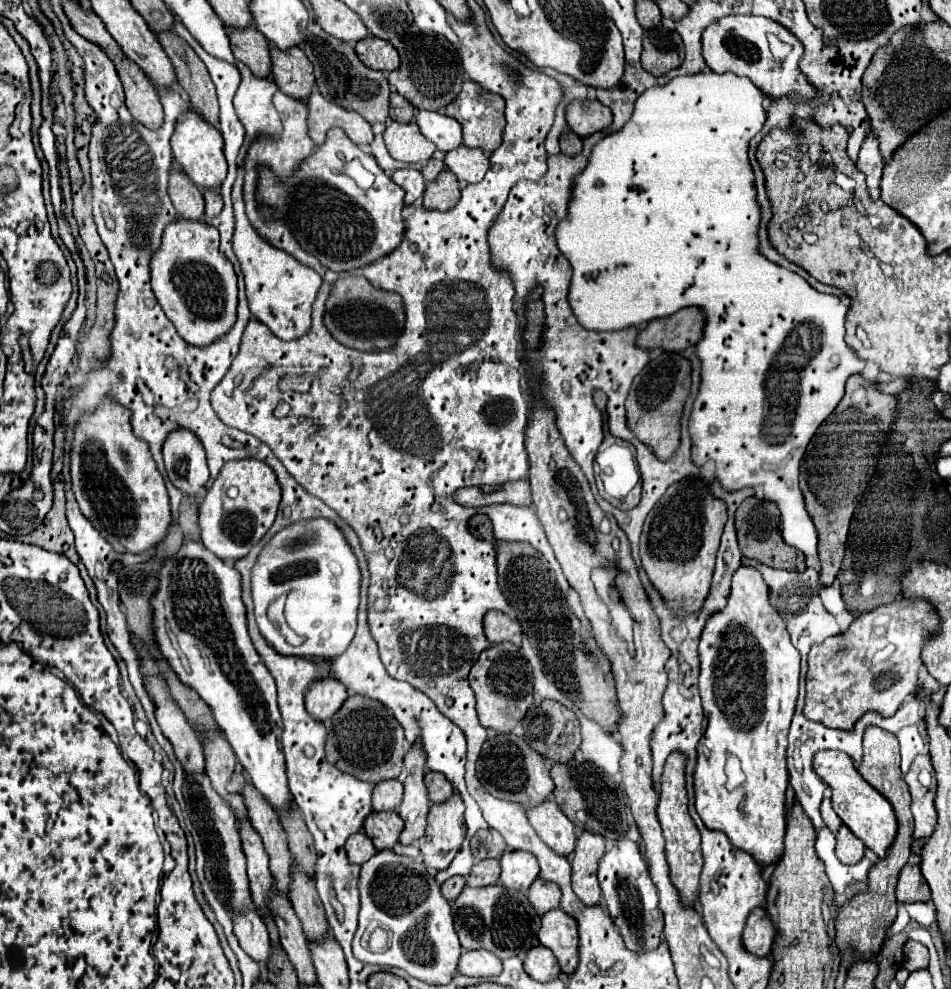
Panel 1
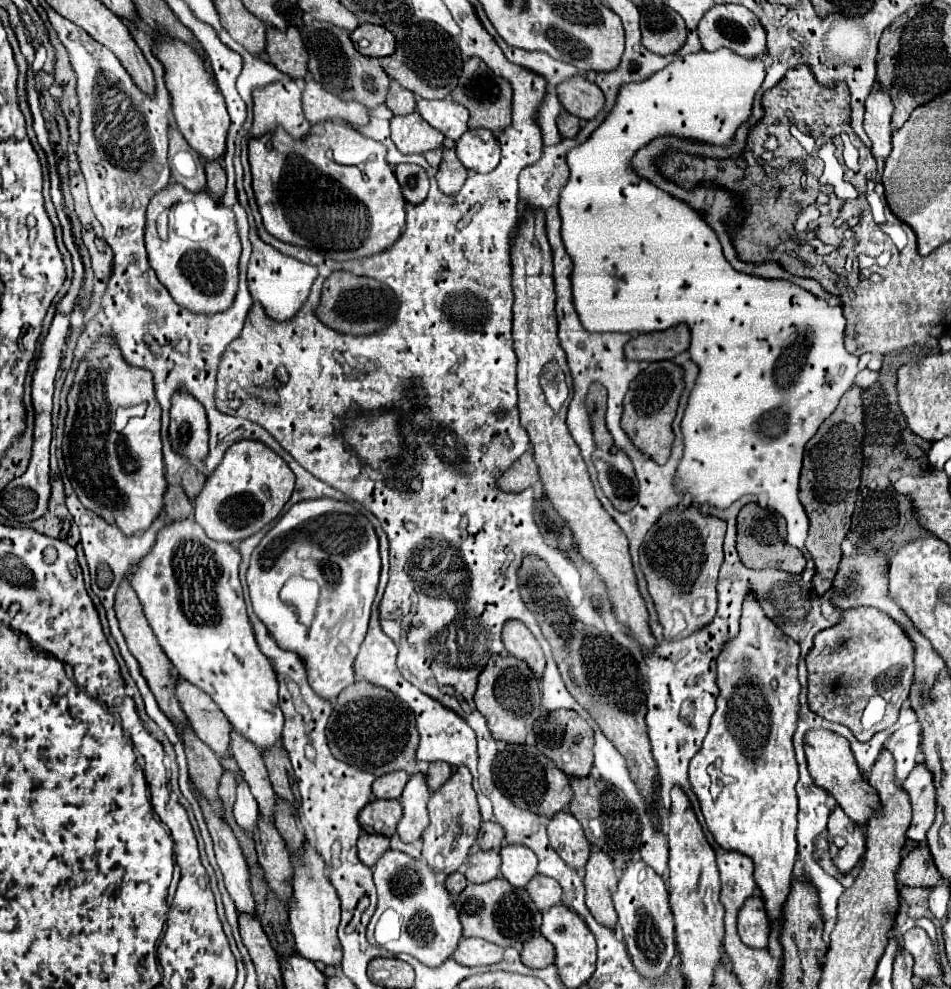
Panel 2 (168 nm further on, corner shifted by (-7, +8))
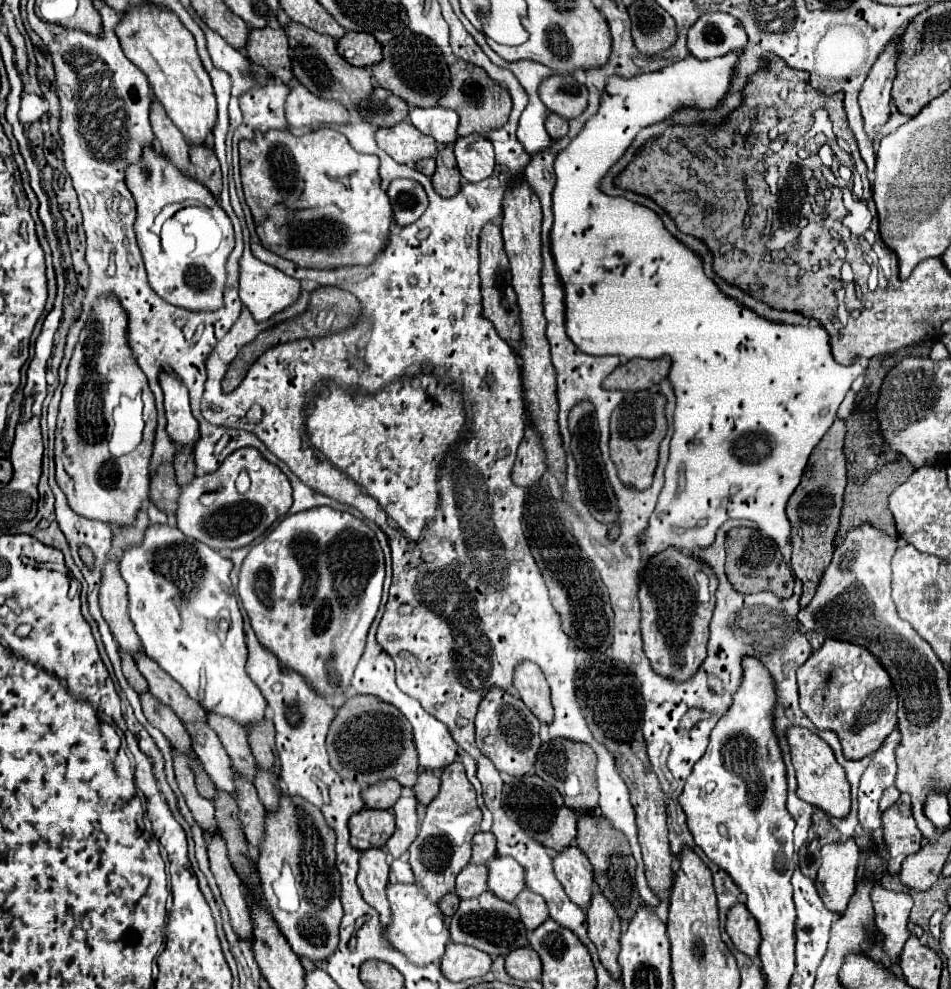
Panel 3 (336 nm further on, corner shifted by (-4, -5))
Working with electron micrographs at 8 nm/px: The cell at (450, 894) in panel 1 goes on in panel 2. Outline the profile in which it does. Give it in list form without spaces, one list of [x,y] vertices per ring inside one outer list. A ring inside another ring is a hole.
[[[452,873],[452,875],[448,875],[448,879],[446,879],[446,889],[448,889],[448,893],[454,895],[454,897],[456,897],[466,885],[468,885],[468,881],[466,881],[464,873]]]

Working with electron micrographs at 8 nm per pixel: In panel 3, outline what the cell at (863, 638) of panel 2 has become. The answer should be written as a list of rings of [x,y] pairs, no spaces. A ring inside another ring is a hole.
[[[827,640],[797,670],[799,704],[805,716],[825,730],[833,730],[847,760],[861,760],[875,752],[897,726],[897,694],[889,674],[867,650],[839,640]]]

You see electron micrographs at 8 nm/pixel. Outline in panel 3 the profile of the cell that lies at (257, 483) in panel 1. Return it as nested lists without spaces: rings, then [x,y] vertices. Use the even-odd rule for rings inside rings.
[[[239,448],[233,454],[229,454],[215,472],[195,476],[193,482],[181,488],[175,516],[177,516],[177,528],[183,534],[215,550],[223,550],[223,548],[233,550],[233,548],[243,548],[261,534],[265,534],[275,520],[279,520],[289,512],[291,504],[293,504],[291,484],[287,476],[275,464],[267,462],[259,454],[259,450]],[[241,470],[247,470],[251,476],[251,488],[245,494],[237,494],[235,488],[235,480]],[[203,494],[217,494],[217,498],[213,504],[205,506],[201,502]]]

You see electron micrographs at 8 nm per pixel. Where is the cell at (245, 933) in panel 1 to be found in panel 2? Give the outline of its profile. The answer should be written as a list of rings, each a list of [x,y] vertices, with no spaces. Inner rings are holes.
[[[196,793],[196,797],[200,801],[208,831],[214,839],[214,851],[216,851],[218,867],[224,875],[226,889],[240,915],[256,917],[256,901],[254,901],[254,895],[250,889],[250,873],[248,873],[248,865],[242,857],[242,851],[238,847],[238,841],[236,841],[232,829],[218,815],[214,815],[210,805],[206,805],[204,797],[198,793]]]

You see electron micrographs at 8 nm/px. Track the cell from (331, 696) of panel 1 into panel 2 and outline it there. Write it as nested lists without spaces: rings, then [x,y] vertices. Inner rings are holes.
[[[326,497],[318,501],[300,501],[292,505],[278,519],[278,523],[266,533],[266,537],[260,541],[260,545],[252,553],[246,581],[248,581],[254,613],[260,617],[260,621],[264,621],[266,629],[276,639],[278,647],[290,649],[300,659],[304,659],[310,687],[314,689],[318,697],[326,701],[334,701],[348,685],[354,683],[352,663],[368,629],[370,607],[376,595],[378,577],[380,577],[380,553],[378,553],[378,537],[374,533],[374,527],[350,503],[326,499]],[[292,575],[300,575],[304,579],[316,579],[322,589],[322,601],[318,605],[318,613],[310,629],[304,627],[294,615],[294,611],[288,605],[284,605],[278,597],[282,585]]]

